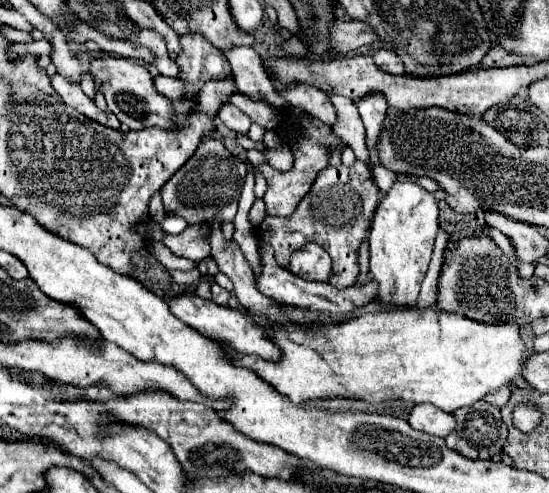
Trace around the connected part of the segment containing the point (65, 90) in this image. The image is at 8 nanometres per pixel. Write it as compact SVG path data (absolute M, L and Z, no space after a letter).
M54 75L52 77L52 87L54 91L62 97L64 103L68 103L68 107L74 107L76 111L80 111L84 117L90 117L94 121L100 121L100 125L106 125L106 127L112 127L112 129L118 129L120 127L120 121L116 119L116 115L112 113L104 113L96 107L94 101L90 101L84 91L80 89L80 85L76 83L68 83L62 75Z

